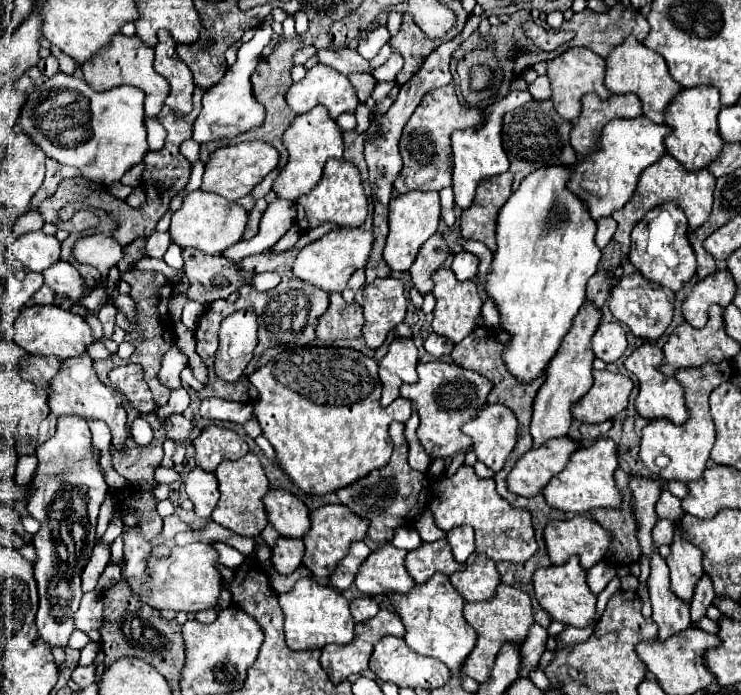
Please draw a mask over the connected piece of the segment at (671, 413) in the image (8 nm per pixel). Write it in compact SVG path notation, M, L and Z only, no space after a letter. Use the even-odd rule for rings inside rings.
M644 343L642 347L634 349L634 353L624 361L626 369L632 371L638 377L640 383L640 393L636 397L636 411L652 421L652 419L670 419L672 423L684 423L688 419L688 409L684 403L684 389L674 377L666 377L660 373L660 365L664 361L664 351L656 345Z

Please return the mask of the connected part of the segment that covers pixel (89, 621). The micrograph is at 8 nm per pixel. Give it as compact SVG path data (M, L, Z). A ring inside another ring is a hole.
M96 591L84 593L78 611L74 613L74 625L76 629L90 635L92 641L98 641L100 637L100 623L102 623L102 601Z

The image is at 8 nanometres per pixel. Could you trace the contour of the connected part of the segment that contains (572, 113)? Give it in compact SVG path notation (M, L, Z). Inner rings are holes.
M576 47L576 49L568 49L564 55L548 61L548 77L552 83L552 101L556 111L566 117L568 121L576 121L576 117L582 113L582 97L586 93L596 93L600 99L610 99L612 91L606 89L604 85L604 69L606 67L606 59L598 57L596 53L592 53L590 49L584 47Z

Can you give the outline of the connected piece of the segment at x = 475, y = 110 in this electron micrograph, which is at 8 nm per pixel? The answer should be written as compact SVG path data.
M446 85L426 93L408 119L404 133L400 137L400 155L404 159L404 167L394 183L398 193L408 191L440 191L442 187L452 185L452 153L450 153L450 137L458 129L478 127L484 123L484 109L480 107L464 107L458 103L454 93L454 85Z

